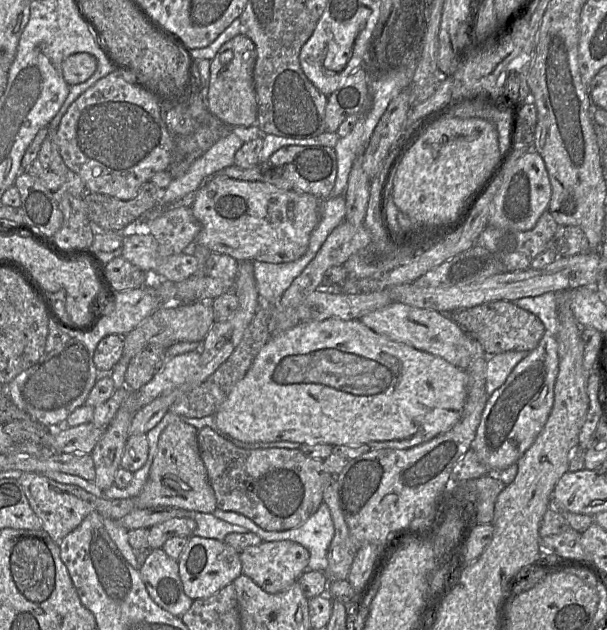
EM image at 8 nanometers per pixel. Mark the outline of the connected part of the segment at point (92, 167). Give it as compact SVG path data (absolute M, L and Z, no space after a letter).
M116 69L99 79L67 109L55 132L55 143L66 166L84 182L86 192L100 193L130 200L140 187L160 171L167 171L175 139L161 116L161 101L138 83L126 69Z

